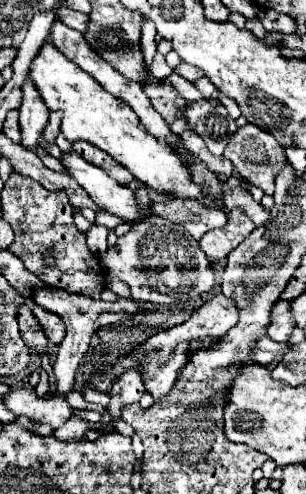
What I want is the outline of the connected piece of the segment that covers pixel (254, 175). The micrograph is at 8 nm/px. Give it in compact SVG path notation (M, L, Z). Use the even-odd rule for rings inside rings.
M243 125L237 129L237 133L229 139L229 145L225 149L225 157L235 165L237 173L247 179L251 185L261 187L267 195L273 193L275 177L281 171L281 165L285 165L285 149L277 143L277 139L271 137L271 133L265 133L257 125Z

